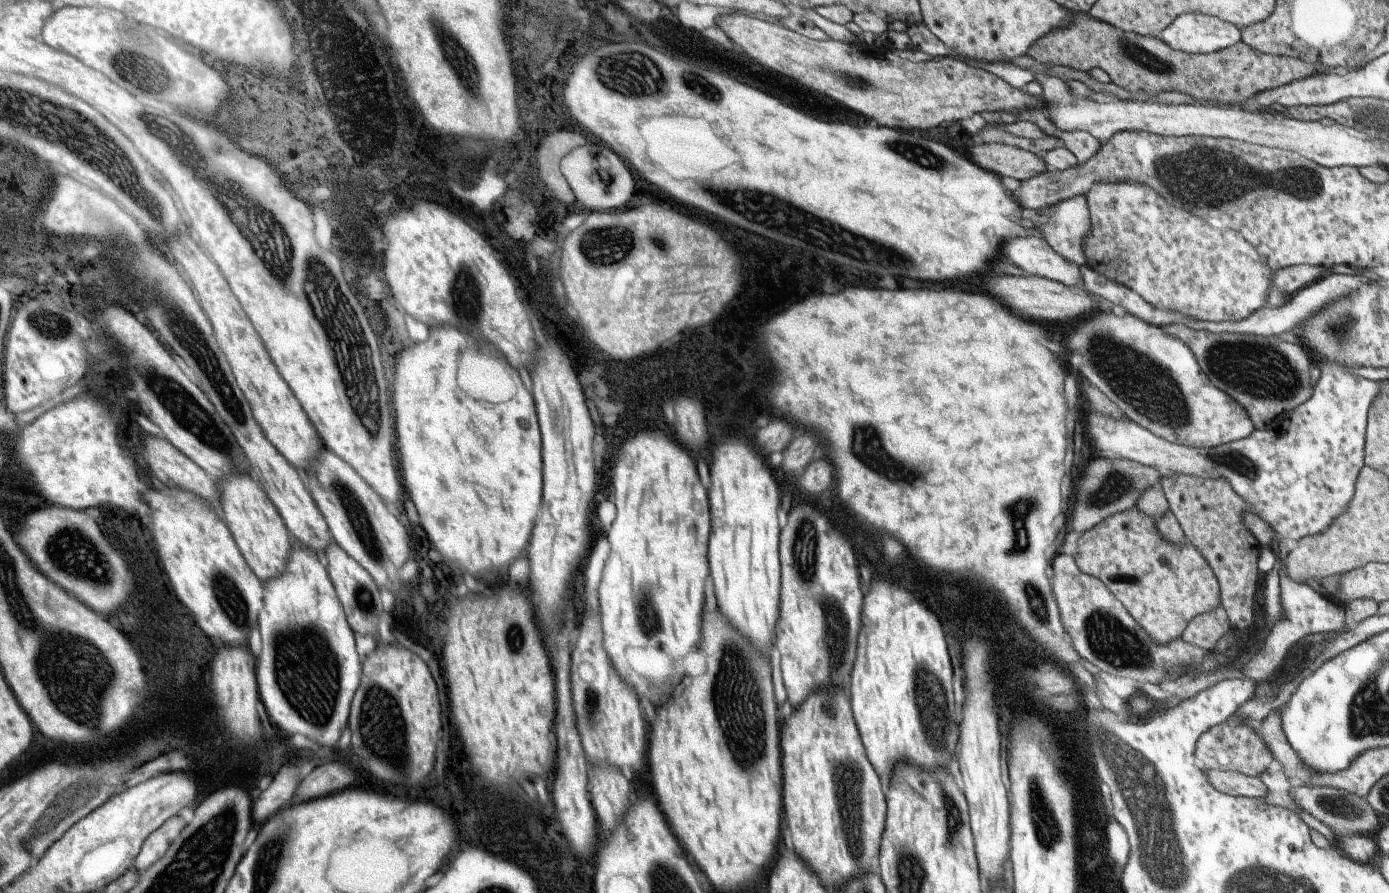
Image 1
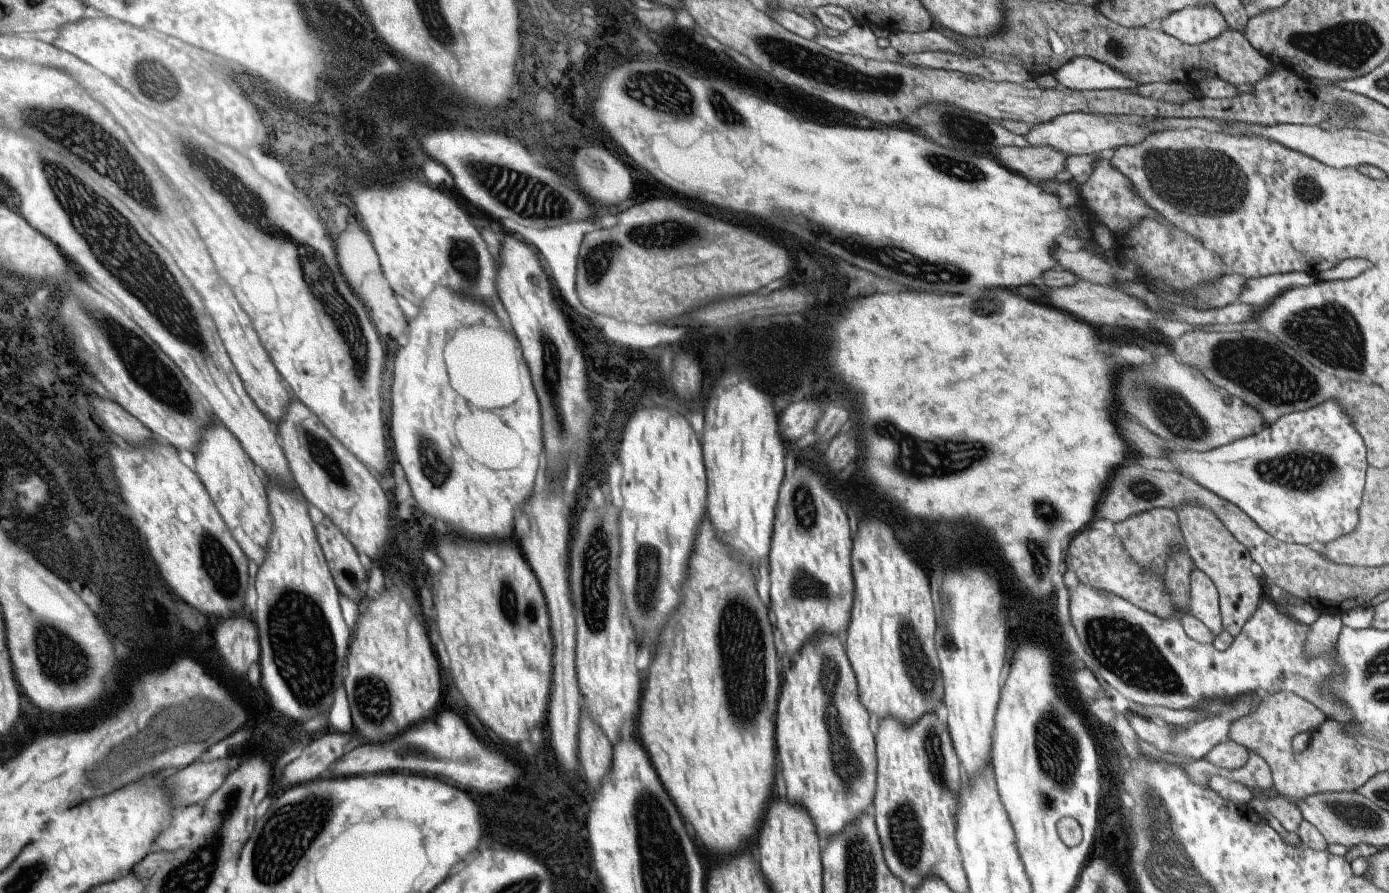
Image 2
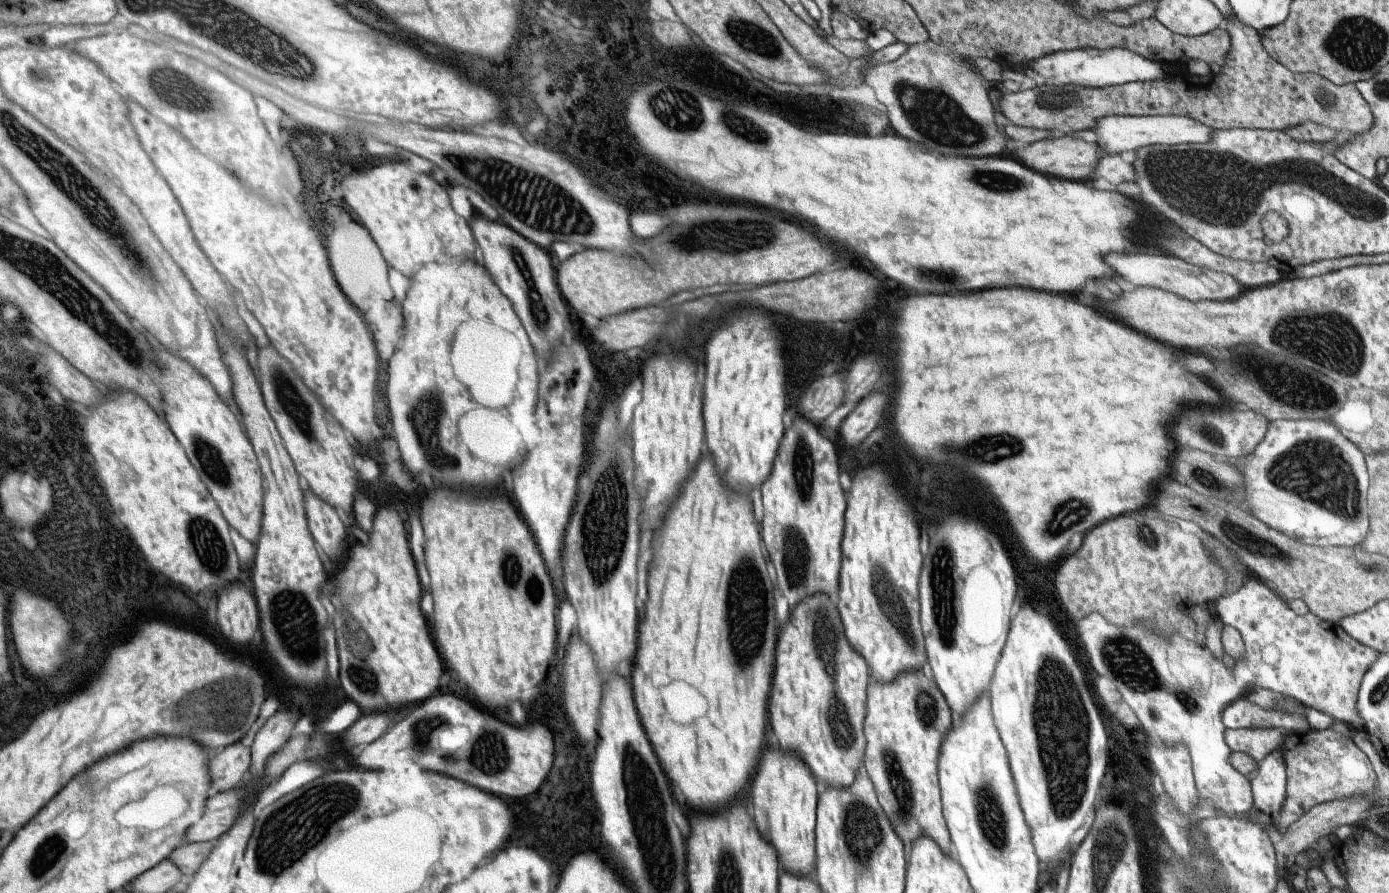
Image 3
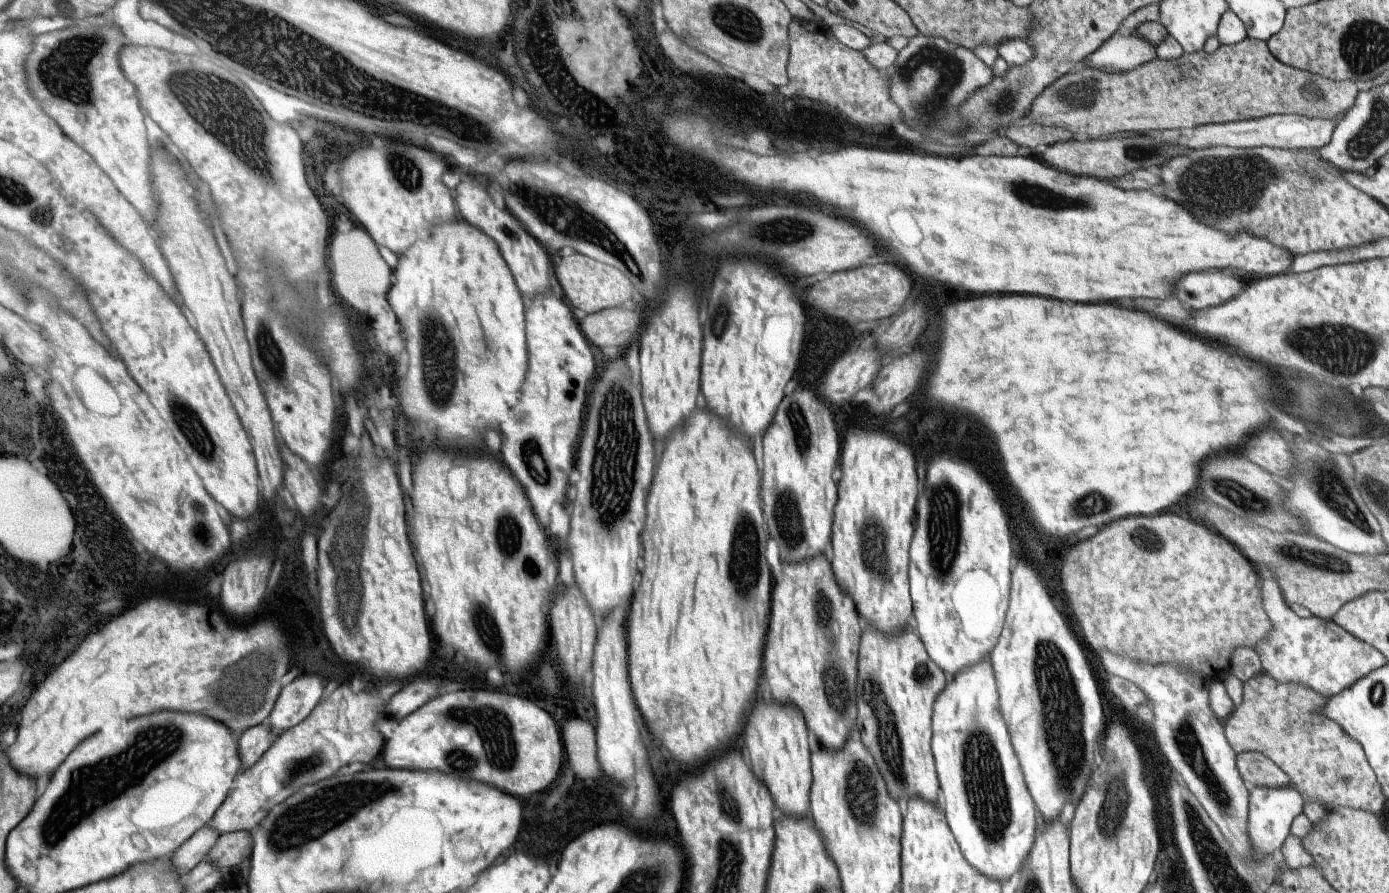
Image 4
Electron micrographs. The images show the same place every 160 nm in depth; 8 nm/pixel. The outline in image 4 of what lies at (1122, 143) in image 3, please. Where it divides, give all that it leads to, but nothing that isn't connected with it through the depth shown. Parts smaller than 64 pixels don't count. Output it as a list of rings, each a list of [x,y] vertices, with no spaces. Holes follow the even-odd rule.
[[[1269,115],[1246,121],[1231,121],[1218,125],[1201,125],[1190,131],[1182,131],[1172,143],[1179,143],[1189,149],[1211,147],[1233,147],[1250,149],[1253,147],[1273,147],[1288,151],[1309,149],[1317,151],[1330,138],[1337,120],[1304,117],[1303,115]]]

